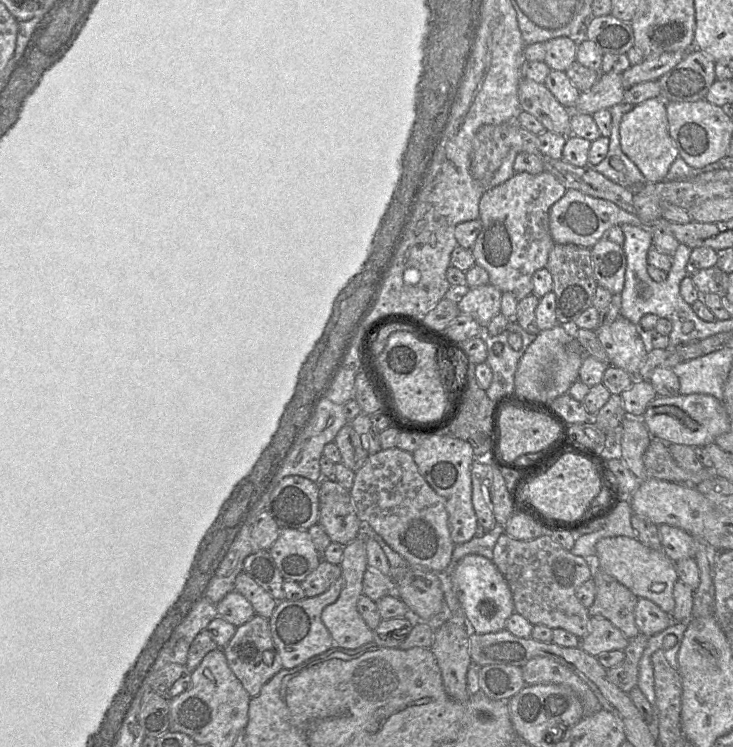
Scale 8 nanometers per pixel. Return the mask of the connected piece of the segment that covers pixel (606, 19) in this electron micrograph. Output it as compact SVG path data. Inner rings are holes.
M611 14L591 17L585 38L592 41L602 54L626 54L634 46L631 23Z

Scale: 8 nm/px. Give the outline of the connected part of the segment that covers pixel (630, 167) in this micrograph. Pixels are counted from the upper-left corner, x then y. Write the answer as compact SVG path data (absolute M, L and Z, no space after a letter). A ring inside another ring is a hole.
M620 103L617 104L613 107L611 107L610 113L612 116L612 125L611 125L611 135L609 136L609 150L606 155L606 157L596 166L592 166L593 169L600 174L604 175L606 178L609 180L613 181L614 183L621 185L623 187L629 188L629 189L641 189L646 183L653 183L653 182L648 182L641 171L638 169L638 167L632 162L622 151L621 146L620 146L620 123L623 118L623 116L630 112L636 105L633 104L628 104L628 103Z

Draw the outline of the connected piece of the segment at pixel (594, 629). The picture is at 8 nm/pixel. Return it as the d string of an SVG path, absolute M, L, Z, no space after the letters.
M597 616L590 617L588 633L580 639L580 647L595 657L611 650L624 650L629 643L621 630L606 618Z

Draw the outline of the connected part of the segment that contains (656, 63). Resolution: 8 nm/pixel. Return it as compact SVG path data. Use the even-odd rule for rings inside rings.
M665 52L655 57L647 57L639 64L631 65L622 73L625 89L646 81L658 81L661 76L681 62L687 52Z

